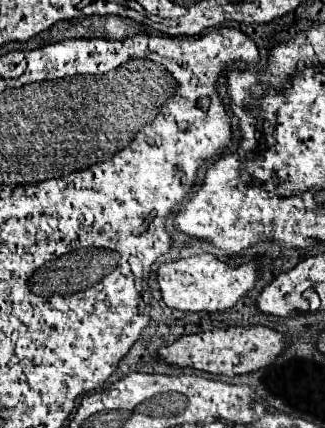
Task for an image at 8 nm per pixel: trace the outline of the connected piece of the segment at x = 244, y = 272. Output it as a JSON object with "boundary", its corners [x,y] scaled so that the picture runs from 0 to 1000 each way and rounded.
{"boundary":[[[594,596],[569,605],[508,610],[483,629],[483,666],[495,699],[514,717],[545,727],[692,727],[711,722],[735,694],[760,689],[778,675],[791,652],[791,614],[754,614],[735,624],[705,624],[692,610],[662,605],[655,596]]]}

